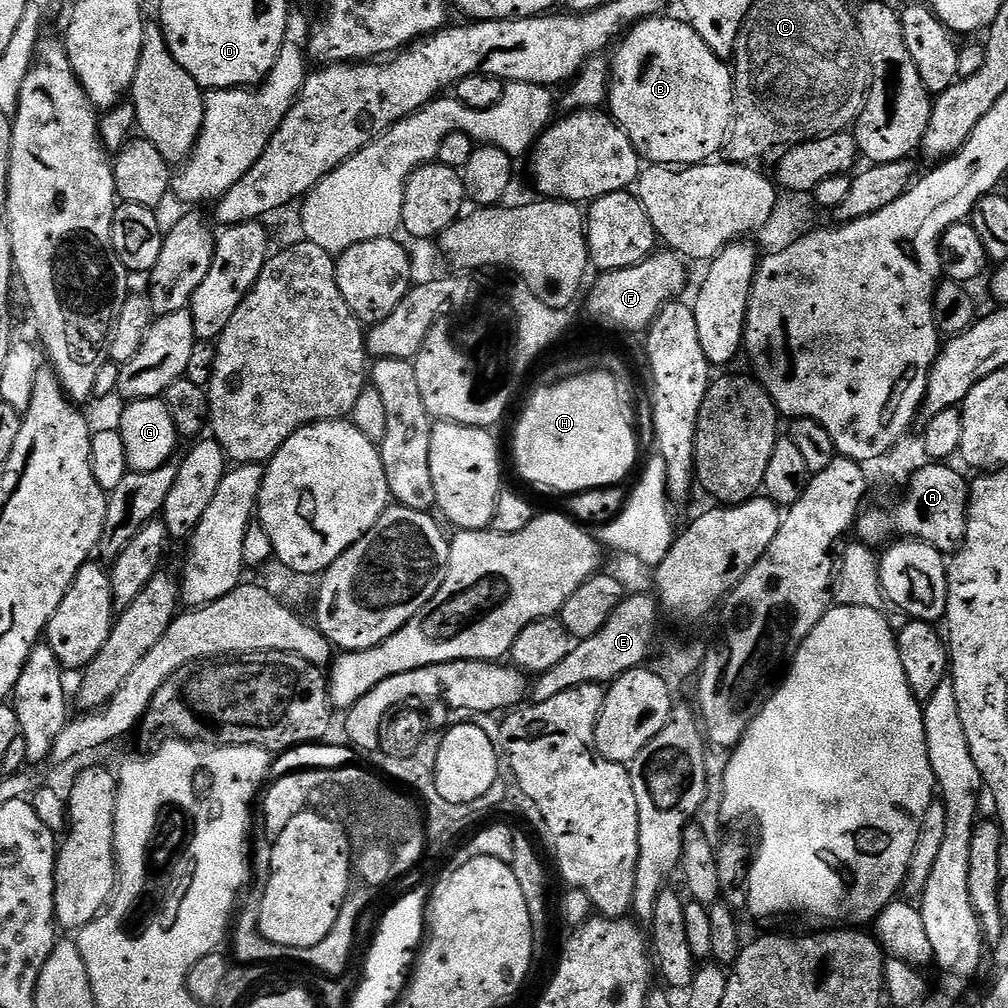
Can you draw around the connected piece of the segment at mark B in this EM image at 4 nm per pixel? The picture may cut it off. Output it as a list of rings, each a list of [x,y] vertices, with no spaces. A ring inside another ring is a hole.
[[[661,14],[644,20],[619,41],[620,49],[610,60],[610,87],[607,111],[634,142],[636,152],[649,165],[691,166],[721,155],[732,131],[732,82],[734,72],[719,60],[683,19],[667,20]]]

